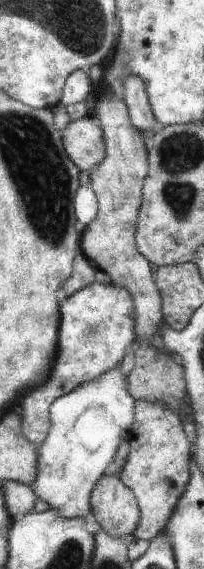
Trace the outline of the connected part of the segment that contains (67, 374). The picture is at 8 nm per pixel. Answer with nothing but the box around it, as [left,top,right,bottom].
[21,284,136,448]

